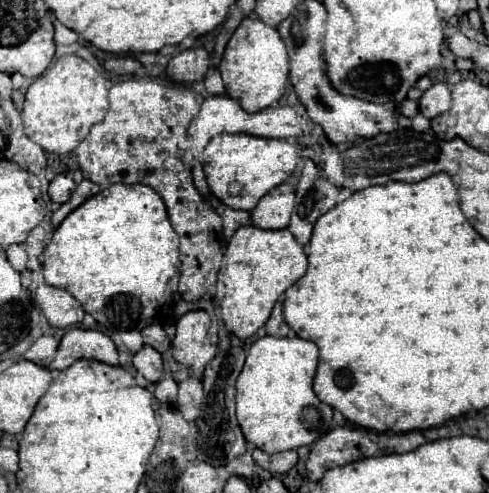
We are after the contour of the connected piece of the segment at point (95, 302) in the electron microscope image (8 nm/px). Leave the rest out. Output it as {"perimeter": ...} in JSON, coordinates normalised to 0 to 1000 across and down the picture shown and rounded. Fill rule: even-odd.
{"perimeter":[[[239,371],[178,404],[108,469],[92,501],[88,550],[100,578],[137,586],[157,602],[211,667],[231,675],[260,667],[288,671],[313,651],[321,615],[333,615],[362,594],[366,521],[366,477],[346,448],[329,396],[301,375],[260,379]]]}

